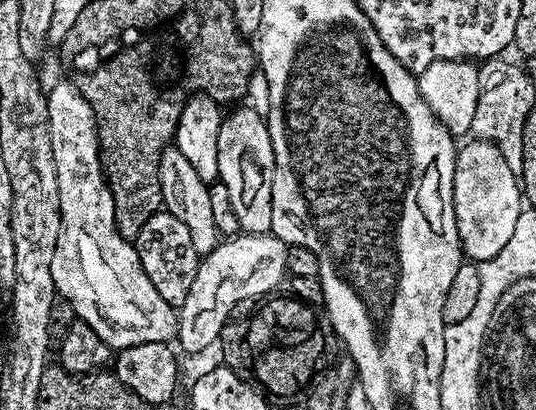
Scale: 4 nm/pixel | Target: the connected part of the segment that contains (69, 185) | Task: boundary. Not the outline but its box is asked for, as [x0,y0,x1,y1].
[46,82,178,349]

